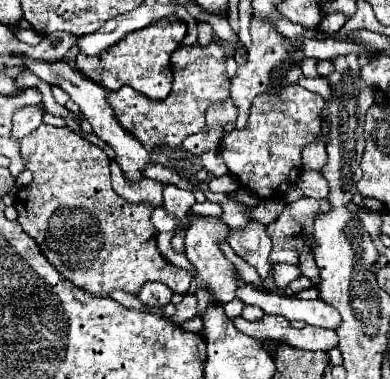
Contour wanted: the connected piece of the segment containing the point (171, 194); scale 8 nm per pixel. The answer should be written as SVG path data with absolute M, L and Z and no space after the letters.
M164 185L164 209L174 213L180 221L188 221L186 211L196 203L196 197L192 191L178 189L174 185Z

